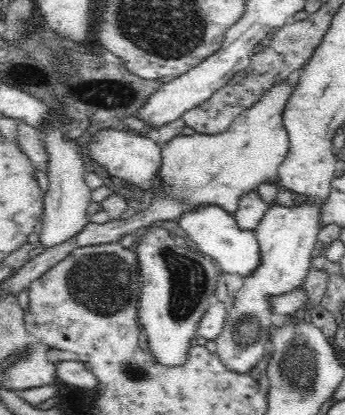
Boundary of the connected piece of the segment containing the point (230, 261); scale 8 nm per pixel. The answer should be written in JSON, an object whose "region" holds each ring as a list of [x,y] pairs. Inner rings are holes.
{"region":[[[210,204],[184,212],[179,217],[179,228],[226,274],[237,274],[244,278],[258,266],[259,252],[253,231],[238,228],[229,213],[216,205]]]}

